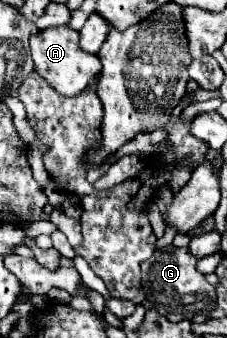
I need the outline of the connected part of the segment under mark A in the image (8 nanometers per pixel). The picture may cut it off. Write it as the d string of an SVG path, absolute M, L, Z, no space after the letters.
M58 25L58 27L48 27L44 31L38 31L30 39L30 53L34 59L34 67L44 79L62 95L74 97L78 95L84 87L90 85L90 81L100 73L100 59L92 53L80 51L80 33L72 31L68 25Z

